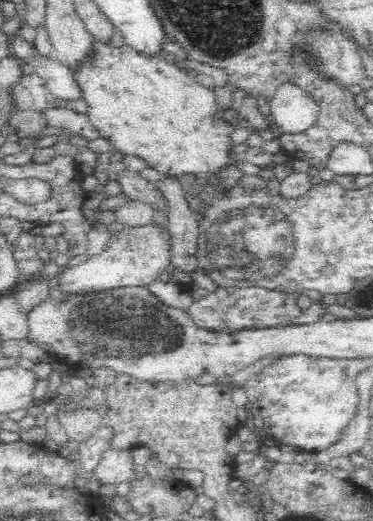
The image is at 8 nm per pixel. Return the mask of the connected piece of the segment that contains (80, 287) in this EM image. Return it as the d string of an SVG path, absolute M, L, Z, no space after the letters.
M151 221L139 226L125 225L124 229L111 232L108 243L103 250L89 255L87 261L79 265L66 268L59 280L62 292L89 292L120 286L147 286L149 283L159 279L162 273L166 272L166 267L170 265L172 257L172 236L167 224Z

